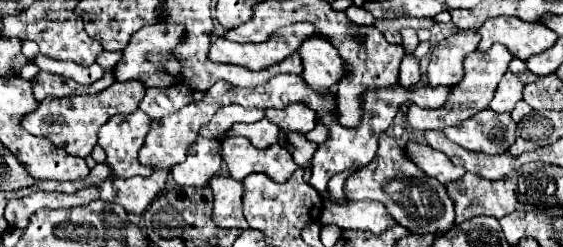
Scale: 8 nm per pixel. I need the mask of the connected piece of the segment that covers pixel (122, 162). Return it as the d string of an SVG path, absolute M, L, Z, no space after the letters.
M137 109L129 115L115 115L101 127L99 145L107 153L107 165L113 169L115 177L121 175L141 175L149 177L151 169L137 161L137 151L149 131L151 119Z

